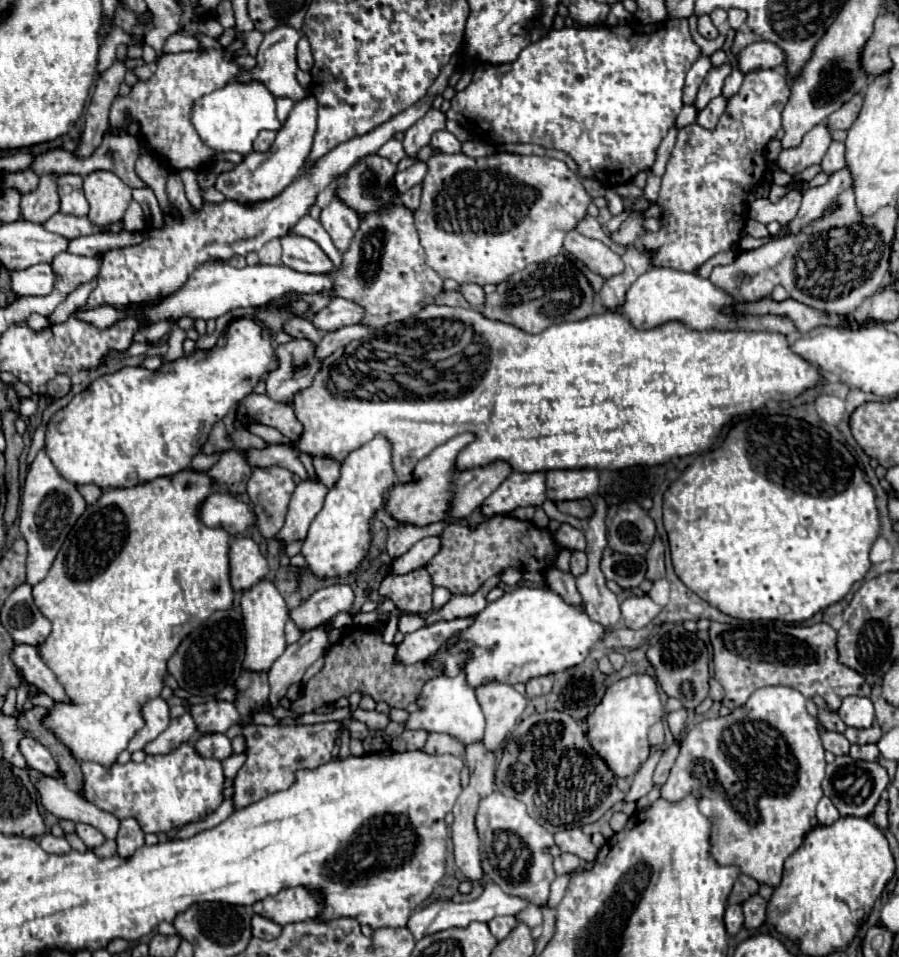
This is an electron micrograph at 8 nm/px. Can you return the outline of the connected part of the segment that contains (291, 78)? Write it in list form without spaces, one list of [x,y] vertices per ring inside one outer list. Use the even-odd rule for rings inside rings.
[[[277,26],[271,32],[267,32],[261,46],[259,46],[257,66],[253,70],[247,70],[245,76],[237,76],[237,80],[253,80],[253,76],[257,76],[257,80],[265,80],[265,84],[269,84],[269,90],[273,92],[273,96],[287,96],[293,100],[305,98],[309,90],[299,86],[297,78],[295,78],[295,72],[297,72],[295,48],[297,48],[299,38],[301,38],[299,30],[295,30],[291,26]]]

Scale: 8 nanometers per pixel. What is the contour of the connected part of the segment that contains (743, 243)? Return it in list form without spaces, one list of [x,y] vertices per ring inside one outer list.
[[[745,234],[741,237],[739,241],[739,246],[743,251],[749,251],[770,242],[772,240],[772,236],[767,236],[767,238],[755,239],[752,236]]]

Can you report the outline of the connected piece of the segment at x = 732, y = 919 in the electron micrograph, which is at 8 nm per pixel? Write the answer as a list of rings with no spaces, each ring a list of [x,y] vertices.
[[[729,904],[725,910],[725,928],[727,934],[737,934],[743,926],[743,910],[741,904]]]

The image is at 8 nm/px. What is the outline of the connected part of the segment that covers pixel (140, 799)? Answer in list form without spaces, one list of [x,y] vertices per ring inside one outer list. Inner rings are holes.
[[[179,744],[169,754],[149,754],[141,764],[127,762],[127,764],[111,764],[103,766],[97,762],[81,762],[83,772],[83,784],[79,788],[79,796],[89,800],[91,804],[97,804],[97,808],[107,810],[115,814],[117,818],[135,818],[143,832],[171,832],[175,828],[181,828],[189,822],[197,822],[205,818],[209,812],[213,812],[223,802],[223,768],[217,758],[205,758],[201,756],[193,744]]]

